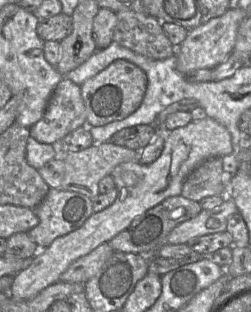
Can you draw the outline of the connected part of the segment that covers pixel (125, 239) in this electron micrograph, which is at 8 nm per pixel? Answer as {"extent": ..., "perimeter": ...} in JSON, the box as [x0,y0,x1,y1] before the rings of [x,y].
{"extent":[110,195,202,260],"perimeter":[[[181,195],[165,199],[158,205],[135,218],[128,228],[117,234],[110,242],[114,252],[134,253],[148,260],[156,258],[156,251],[166,244],[169,233],[180,223],[194,218],[202,211],[200,204]]]}

